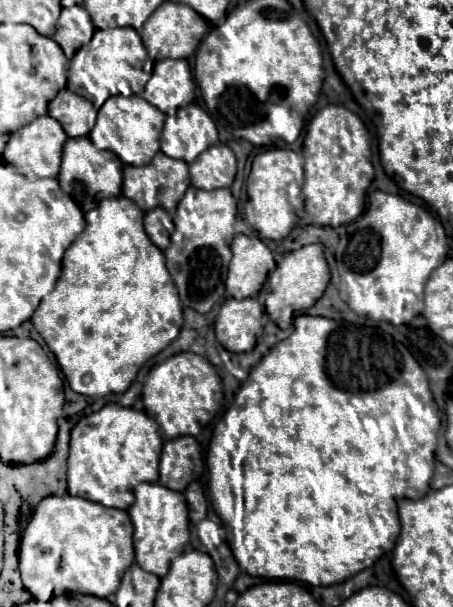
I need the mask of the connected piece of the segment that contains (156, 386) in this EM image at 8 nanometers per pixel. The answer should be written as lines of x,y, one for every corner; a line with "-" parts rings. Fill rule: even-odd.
179,353
163,361
161,365
155,365
143,385
143,405
145,413
159,423
159,433
164,441
181,437
181,435
197,435
201,427
205,427
219,411
223,401
223,391
221,391
221,379
215,371
215,367
201,355
195,353

